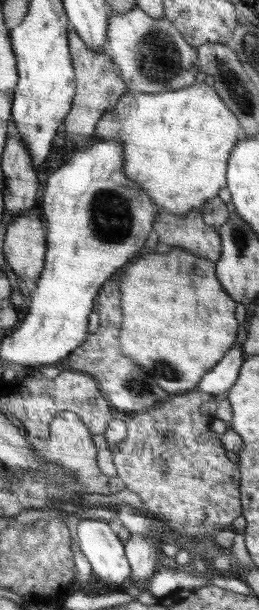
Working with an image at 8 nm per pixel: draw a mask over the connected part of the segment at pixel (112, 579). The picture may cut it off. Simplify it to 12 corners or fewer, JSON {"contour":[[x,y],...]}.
{"contour":[[82,519],[77,543],[98,582],[120,588],[131,565],[116,526]]}

